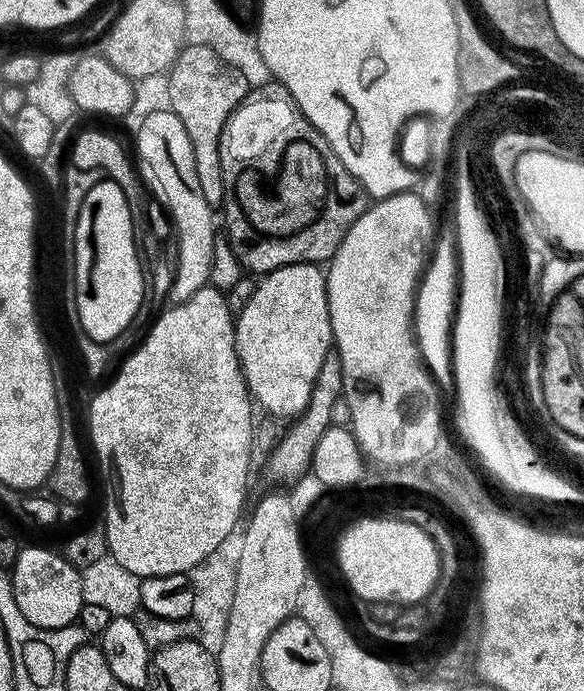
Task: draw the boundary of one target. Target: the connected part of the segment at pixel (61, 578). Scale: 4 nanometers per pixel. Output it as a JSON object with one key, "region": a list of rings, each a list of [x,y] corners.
{"region":[[[42,546],[21,547],[10,575],[18,610],[31,625],[39,629],[61,629],[75,623],[84,604],[81,588],[81,571],[65,557]]]}

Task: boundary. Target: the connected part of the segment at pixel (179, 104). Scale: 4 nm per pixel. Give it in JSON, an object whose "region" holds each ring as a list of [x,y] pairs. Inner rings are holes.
{"region":[[[188,44],[180,49],[176,61],[166,73],[166,90],[170,94],[170,110],[186,126],[190,134],[190,146],[194,146],[194,162],[198,166],[198,182],[205,194],[219,193],[220,178],[220,135],[232,113],[244,103],[250,89],[242,70],[230,66],[214,50],[201,44]]]}

